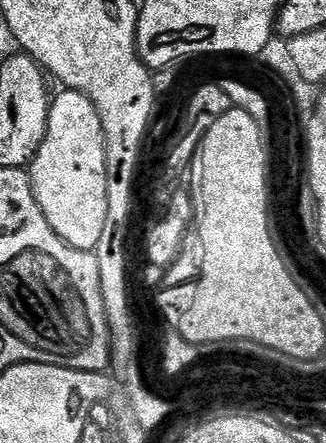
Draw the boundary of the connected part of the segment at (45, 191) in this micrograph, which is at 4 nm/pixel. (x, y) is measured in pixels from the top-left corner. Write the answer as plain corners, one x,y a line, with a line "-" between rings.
64,89
57,97
55,94
48,107
46,139
42,139
42,147
38,147
36,158
32,160
30,176
34,199
38,199
38,207
42,207
42,215
46,215
46,223
50,223
56,234
75,249
95,251
106,228
107,154
102,123
92,100
73,89

